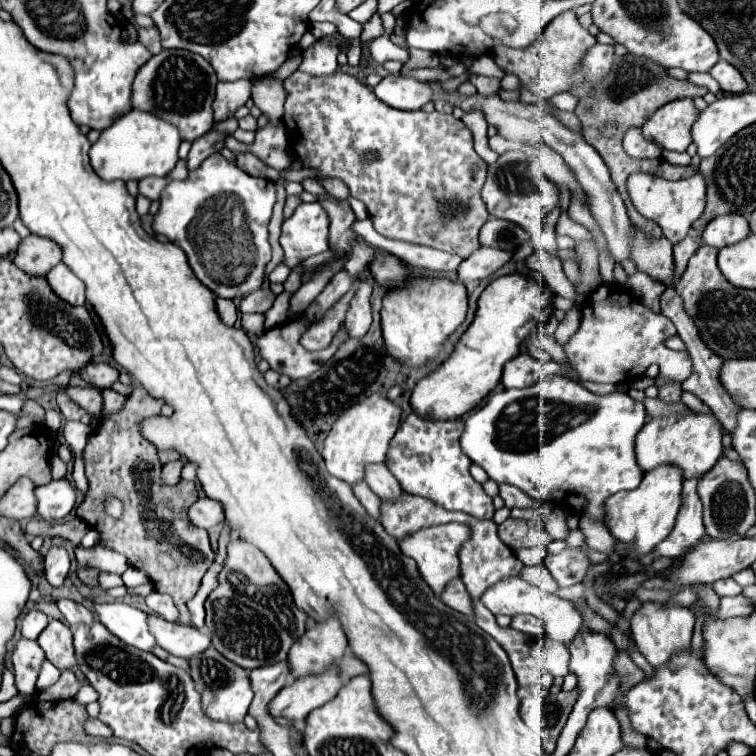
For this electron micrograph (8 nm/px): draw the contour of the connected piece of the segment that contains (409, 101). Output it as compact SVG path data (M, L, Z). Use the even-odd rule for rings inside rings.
M400 74L386 76L378 86L374 86L374 94L398 110L420 110L432 100L432 92L426 82L404 78Z

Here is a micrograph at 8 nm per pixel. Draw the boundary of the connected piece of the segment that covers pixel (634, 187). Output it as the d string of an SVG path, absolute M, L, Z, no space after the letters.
M698 168L690 178L676 180L676 182L662 180L658 176L642 174L642 172L632 174L630 180L628 180L628 192L630 192L632 204L637 211L662 226L664 236L672 244L678 244L686 236L690 226L700 218L700 214L704 210L704 204L706 204L706 182L702 180L702 174L700 174Z

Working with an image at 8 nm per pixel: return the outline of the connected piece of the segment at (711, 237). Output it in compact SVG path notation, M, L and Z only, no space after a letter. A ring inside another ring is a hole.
M726 214L720 218L714 218L706 230L704 230L704 242L714 248L730 246L734 242L744 240L750 234L748 220L740 214Z

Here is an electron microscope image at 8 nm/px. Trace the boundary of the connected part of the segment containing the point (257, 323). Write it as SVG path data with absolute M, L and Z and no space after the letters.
M244 314L240 318L242 322L242 328L250 334L250 336L256 336L264 330L264 316L262 314Z

